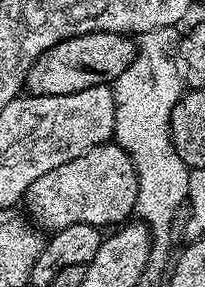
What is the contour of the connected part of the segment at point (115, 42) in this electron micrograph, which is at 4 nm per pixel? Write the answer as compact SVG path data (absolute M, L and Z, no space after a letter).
M90 32L77 38L65 38L57 46L49 46L33 66L25 85L32 96L56 96L57 94L77 94L89 90L89 86L110 85L133 62L136 41L122 32Z

